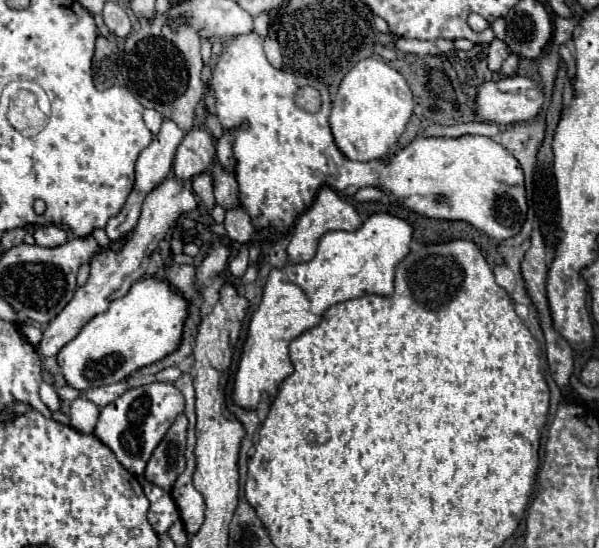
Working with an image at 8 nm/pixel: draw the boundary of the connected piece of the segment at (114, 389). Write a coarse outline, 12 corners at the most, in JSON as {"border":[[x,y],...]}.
{"border":[[126,382],[74,390],[68,388],[72,398],[88,398],[98,408],[114,402],[128,390]]}

